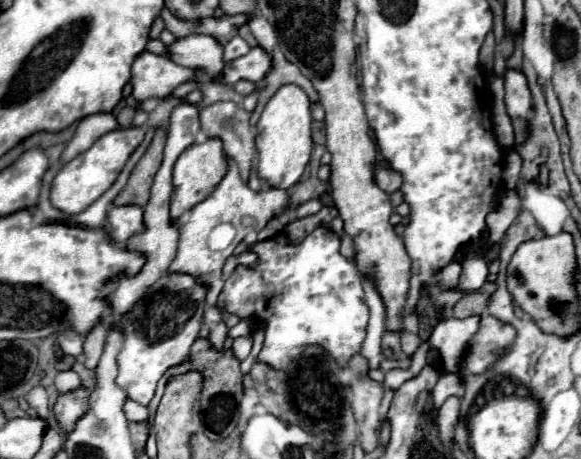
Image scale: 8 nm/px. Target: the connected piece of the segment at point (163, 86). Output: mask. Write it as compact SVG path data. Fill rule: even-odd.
M143 50L131 68L131 86L137 100L165 98L179 84L191 80L193 72L185 66L173 64L173 60Z

